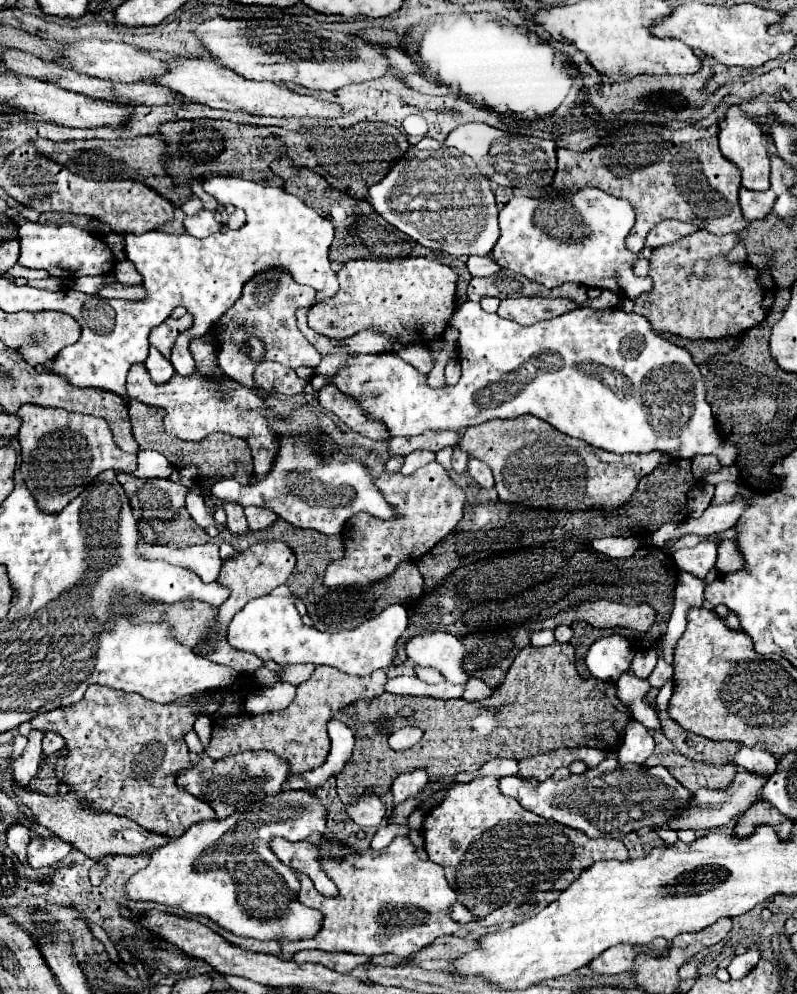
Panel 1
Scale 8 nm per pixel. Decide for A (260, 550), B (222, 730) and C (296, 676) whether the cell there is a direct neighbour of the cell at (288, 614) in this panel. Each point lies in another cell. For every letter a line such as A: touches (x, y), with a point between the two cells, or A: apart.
A: touches (248, 601)
B: touches (348, 673)
C: touches (299, 663)

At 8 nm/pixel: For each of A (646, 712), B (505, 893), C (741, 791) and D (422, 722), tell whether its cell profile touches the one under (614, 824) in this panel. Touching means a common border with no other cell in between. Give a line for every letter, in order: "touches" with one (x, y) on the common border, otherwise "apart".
A: touches (642, 724)
B: touches (551, 818)
C: touches (682, 809)
D: touches (622, 738)

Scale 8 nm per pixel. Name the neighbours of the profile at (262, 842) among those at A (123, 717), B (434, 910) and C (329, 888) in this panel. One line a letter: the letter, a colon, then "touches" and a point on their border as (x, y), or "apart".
A: touches (193, 824)
B: touches (306, 906)
C: touches (275, 852)

